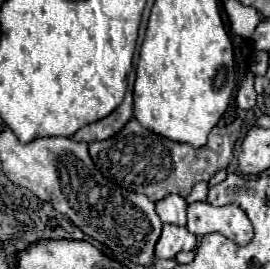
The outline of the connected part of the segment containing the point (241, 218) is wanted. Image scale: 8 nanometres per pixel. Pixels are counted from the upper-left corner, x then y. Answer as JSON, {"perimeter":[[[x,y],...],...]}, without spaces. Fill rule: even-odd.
{"perimeter":[[[195,201],[187,205],[187,229],[203,237],[213,231],[221,231],[225,237],[233,239],[235,243],[249,243],[253,239],[253,227],[245,211],[237,205],[223,205],[213,207],[207,201]]]}

